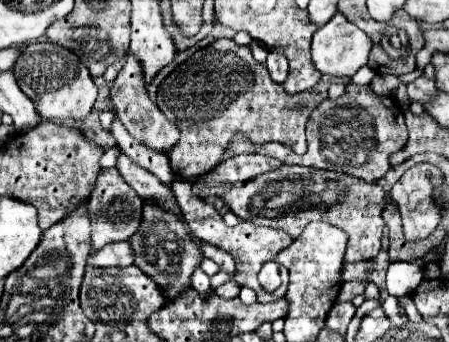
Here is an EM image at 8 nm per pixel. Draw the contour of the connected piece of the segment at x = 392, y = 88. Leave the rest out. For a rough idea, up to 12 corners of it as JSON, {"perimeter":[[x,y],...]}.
{"perimeter":[[423,71],[409,75],[377,75],[373,79],[375,95],[395,97],[401,83],[411,83]]}

